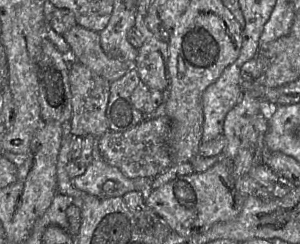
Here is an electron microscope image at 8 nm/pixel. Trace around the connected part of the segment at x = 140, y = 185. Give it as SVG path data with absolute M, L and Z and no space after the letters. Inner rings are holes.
M98 139L95 140L92 155L93 160L85 173L72 179L72 184L78 190L100 198L123 197L124 194L131 191L144 193L151 191L150 180L153 179L130 179L120 169L109 165L98 149ZM108 180L113 180L116 183L116 189L104 193L102 186Z

